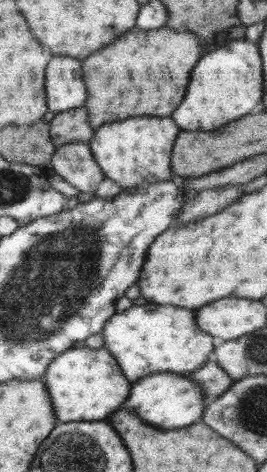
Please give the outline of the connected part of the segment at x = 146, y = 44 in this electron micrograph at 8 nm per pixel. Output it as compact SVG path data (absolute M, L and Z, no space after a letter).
M136 26L116 38L114 44L84 60L83 81L87 97L82 107L56 113L50 123L52 143L59 146L76 141L88 143L104 122L137 116L170 116L186 94L190 72L202 58L198 36L172 28L144 30Z

